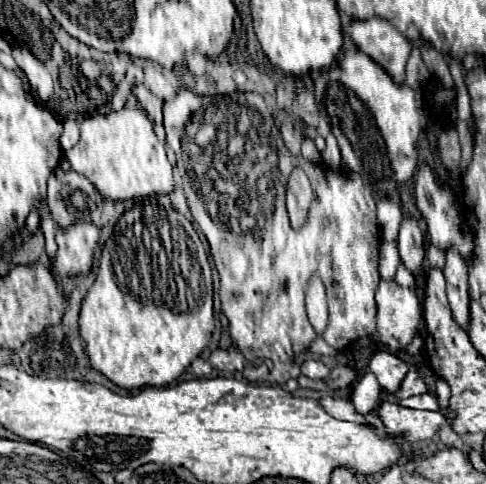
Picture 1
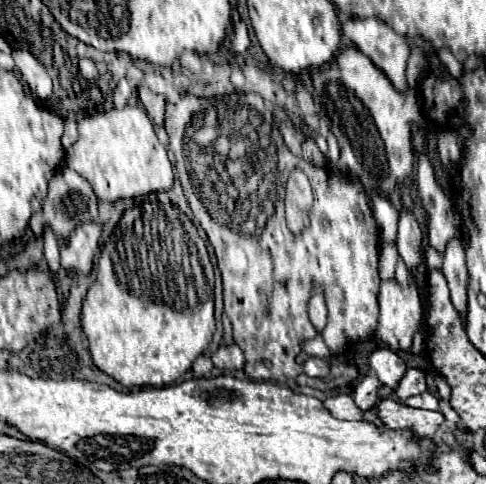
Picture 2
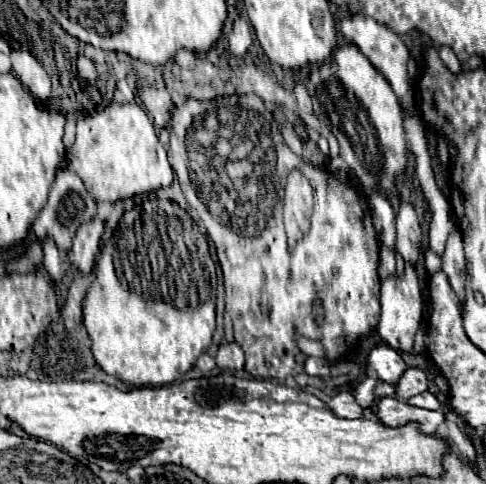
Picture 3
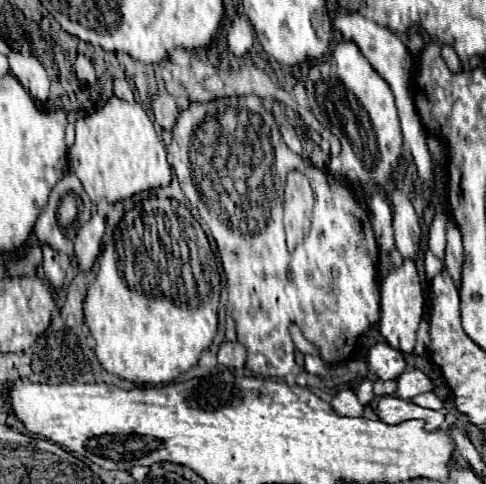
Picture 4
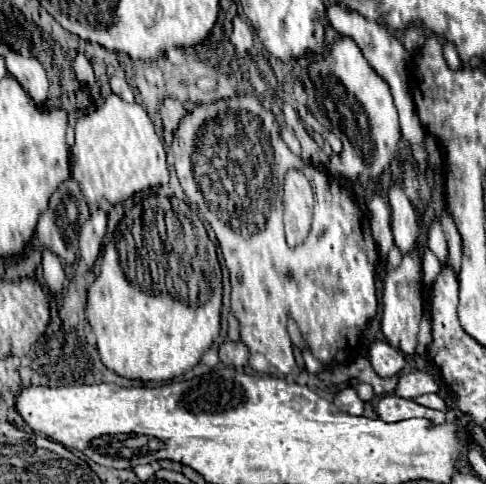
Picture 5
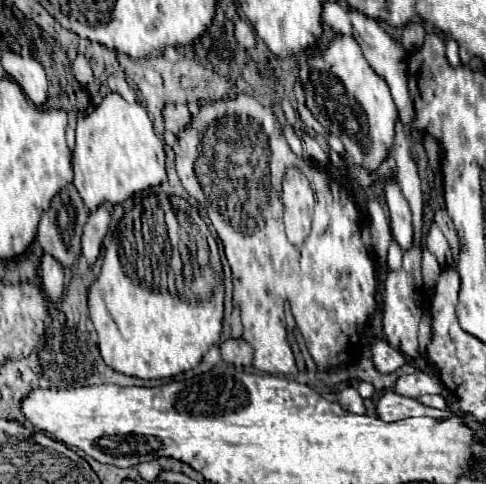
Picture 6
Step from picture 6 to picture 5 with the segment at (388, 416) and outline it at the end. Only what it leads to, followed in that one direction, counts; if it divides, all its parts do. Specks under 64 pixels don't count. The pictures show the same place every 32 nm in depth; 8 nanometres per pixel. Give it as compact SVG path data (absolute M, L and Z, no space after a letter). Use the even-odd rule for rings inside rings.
M384 394L376 406L376 412L384 422L400 422L406 418L428 418L434 424L446 422L446 412L420 406L418 402L396 394Z

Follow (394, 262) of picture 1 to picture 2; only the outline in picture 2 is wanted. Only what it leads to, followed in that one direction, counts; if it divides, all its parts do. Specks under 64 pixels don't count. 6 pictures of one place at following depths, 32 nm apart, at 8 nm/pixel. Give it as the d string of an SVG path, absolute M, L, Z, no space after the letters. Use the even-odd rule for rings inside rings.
M382 244L382 248L380 248L380 268L378 268L382 280L394 278L396 260L398 260L398 250L396 250L396 246L394 246L394 244Z

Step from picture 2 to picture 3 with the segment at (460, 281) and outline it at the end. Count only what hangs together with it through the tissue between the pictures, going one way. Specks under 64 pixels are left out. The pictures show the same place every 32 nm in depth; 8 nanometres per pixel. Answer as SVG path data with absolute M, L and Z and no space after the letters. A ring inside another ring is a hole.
M454 230L448 236L446 252L442 256L442 272L448 276L458 300L464 296L464 248L462 248L462 236L460 230Z

